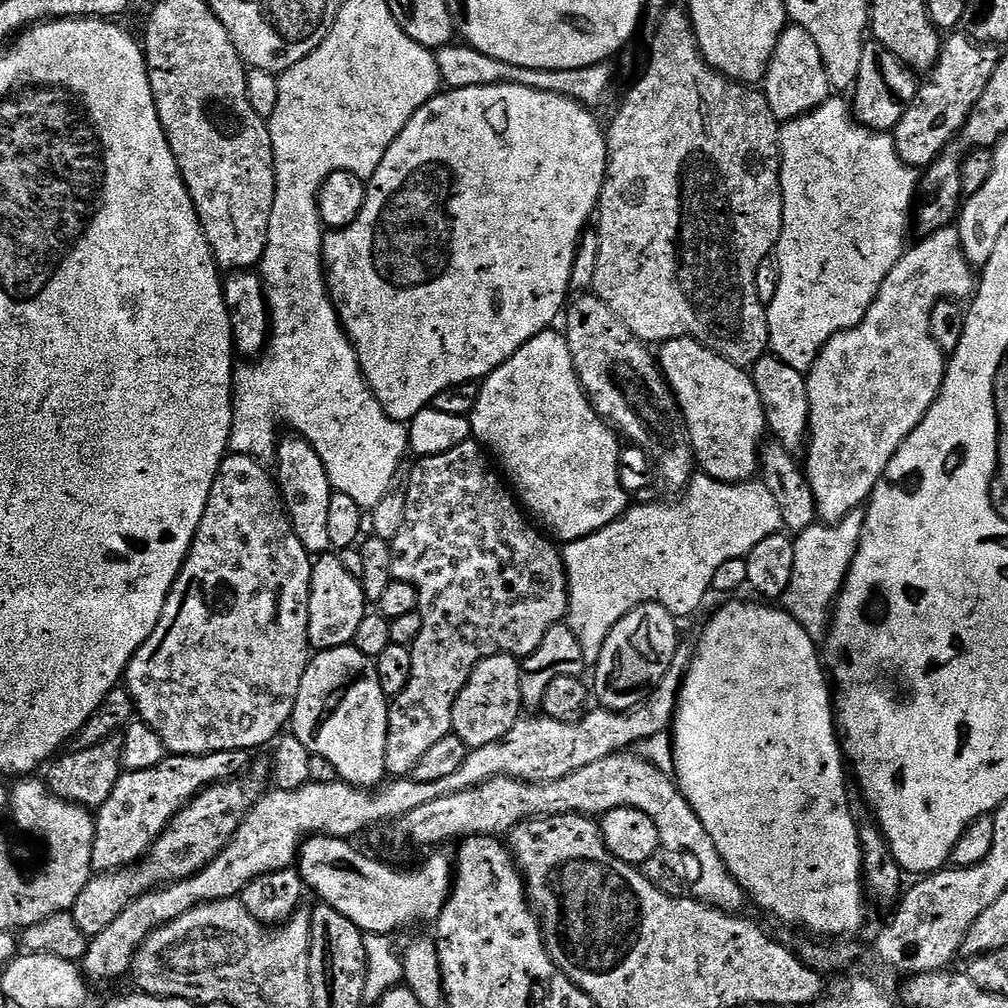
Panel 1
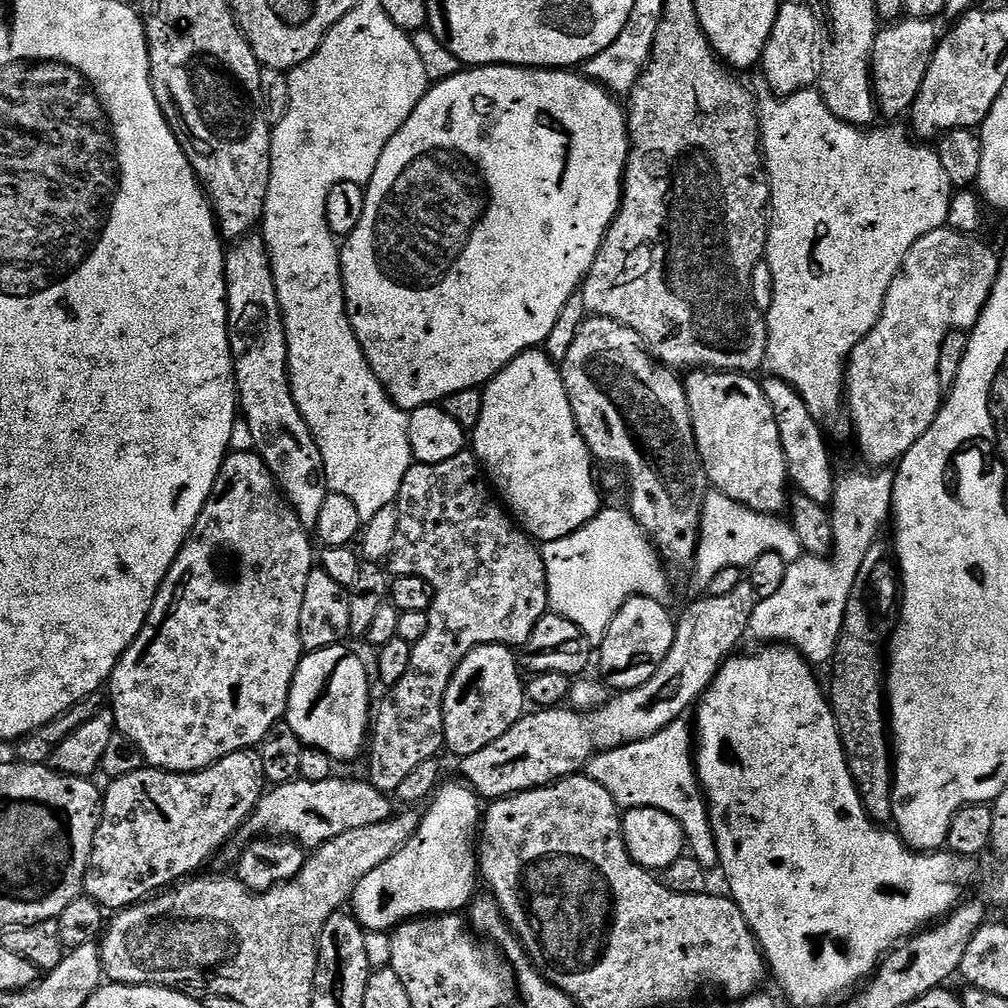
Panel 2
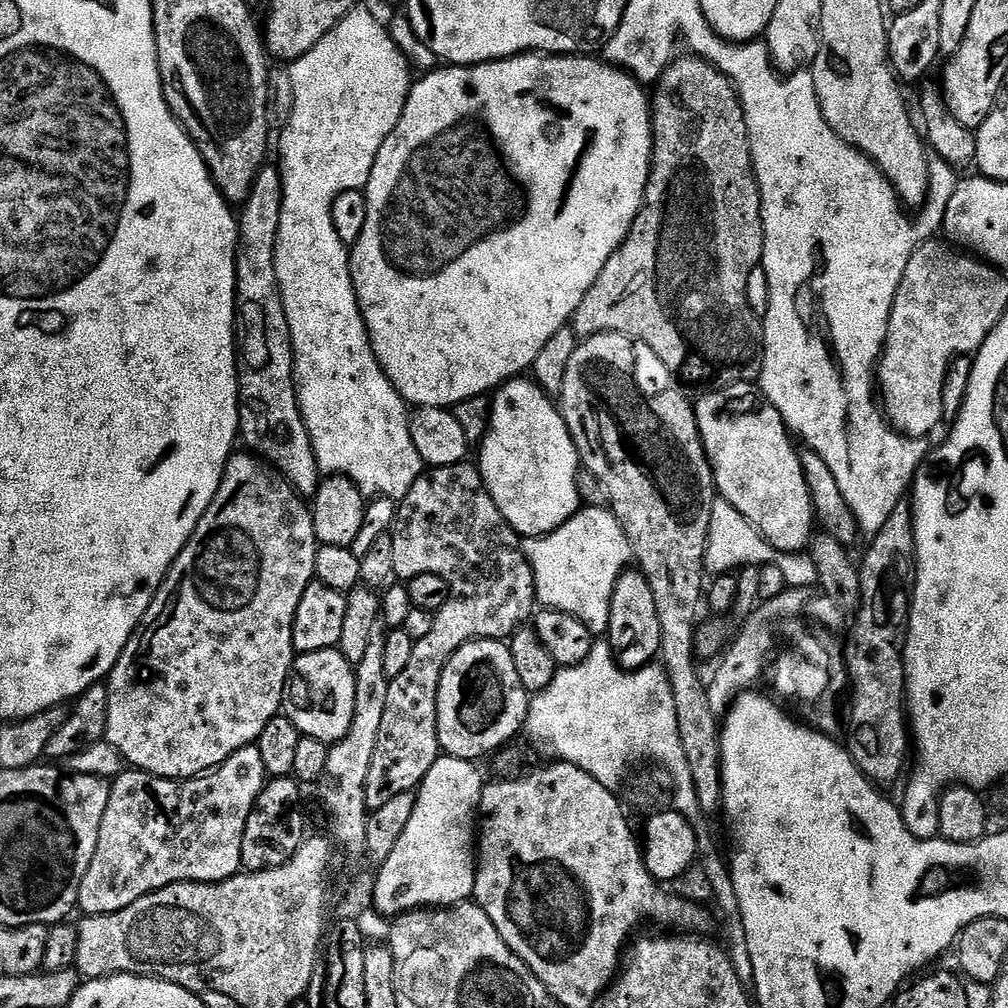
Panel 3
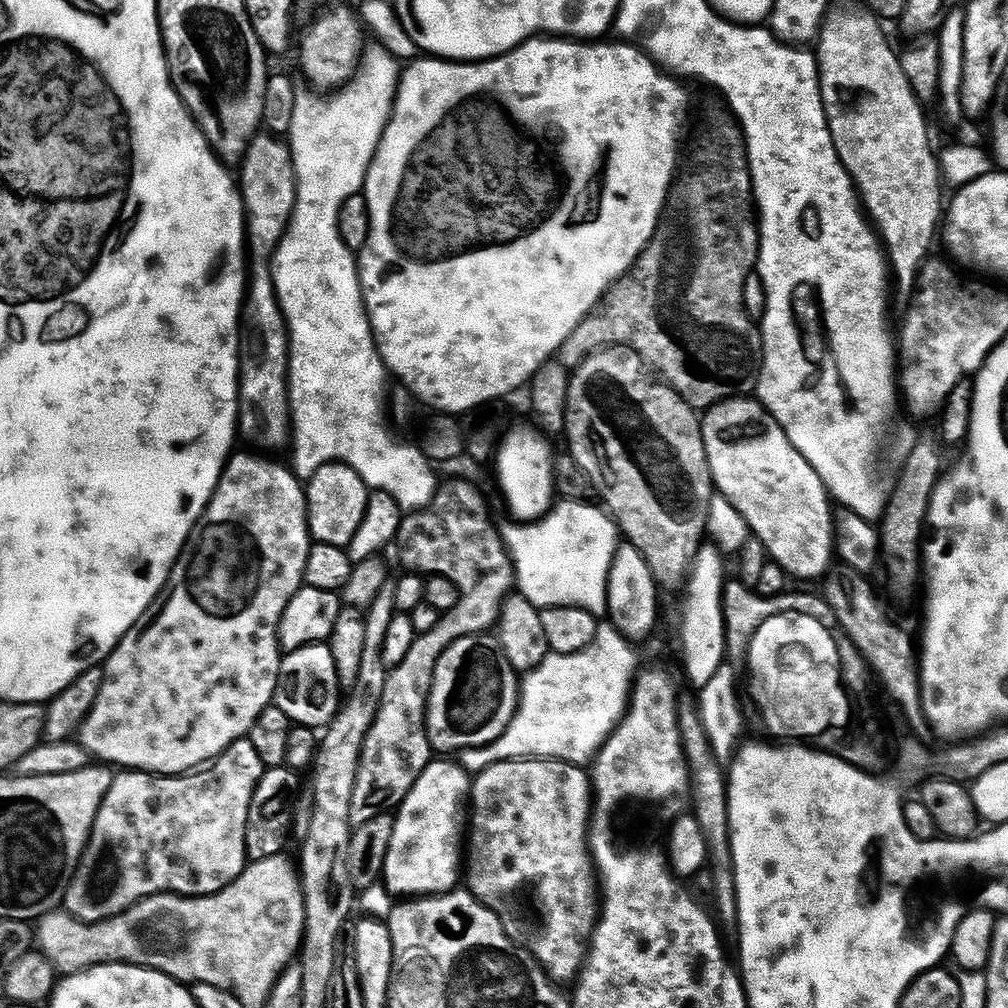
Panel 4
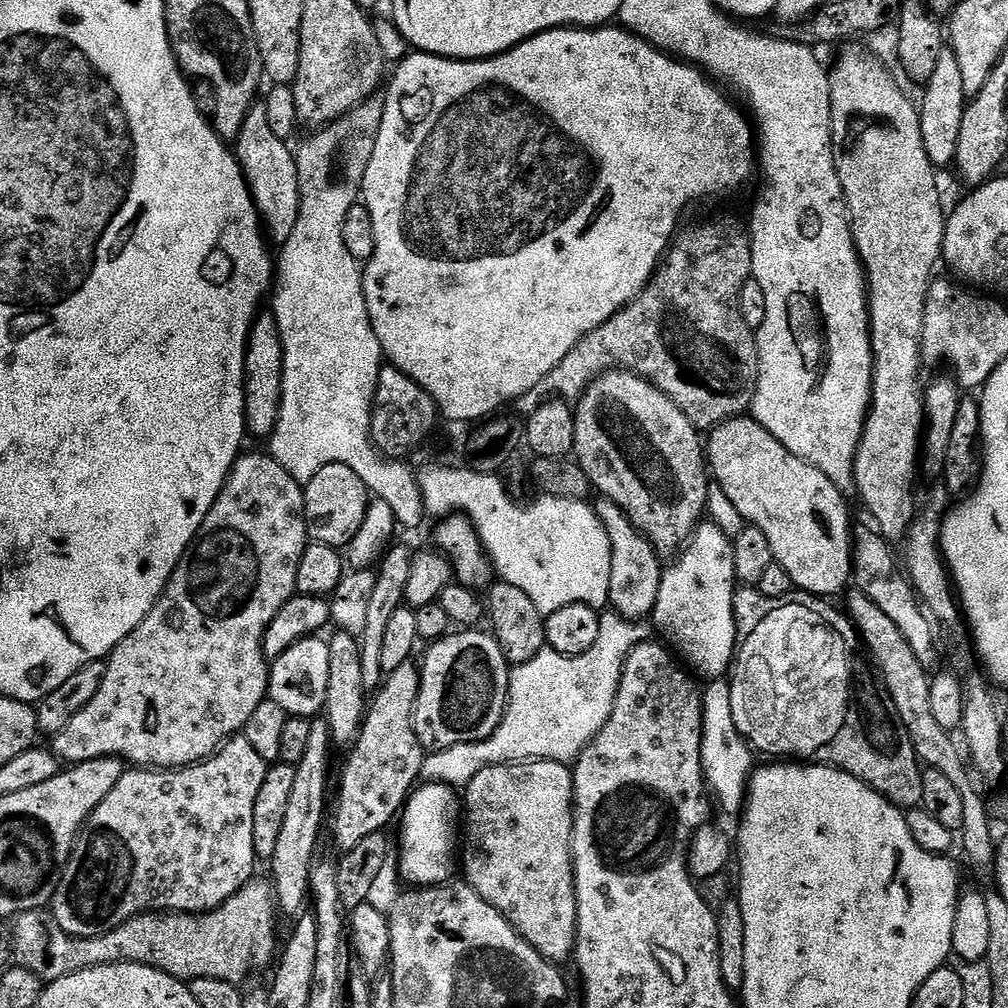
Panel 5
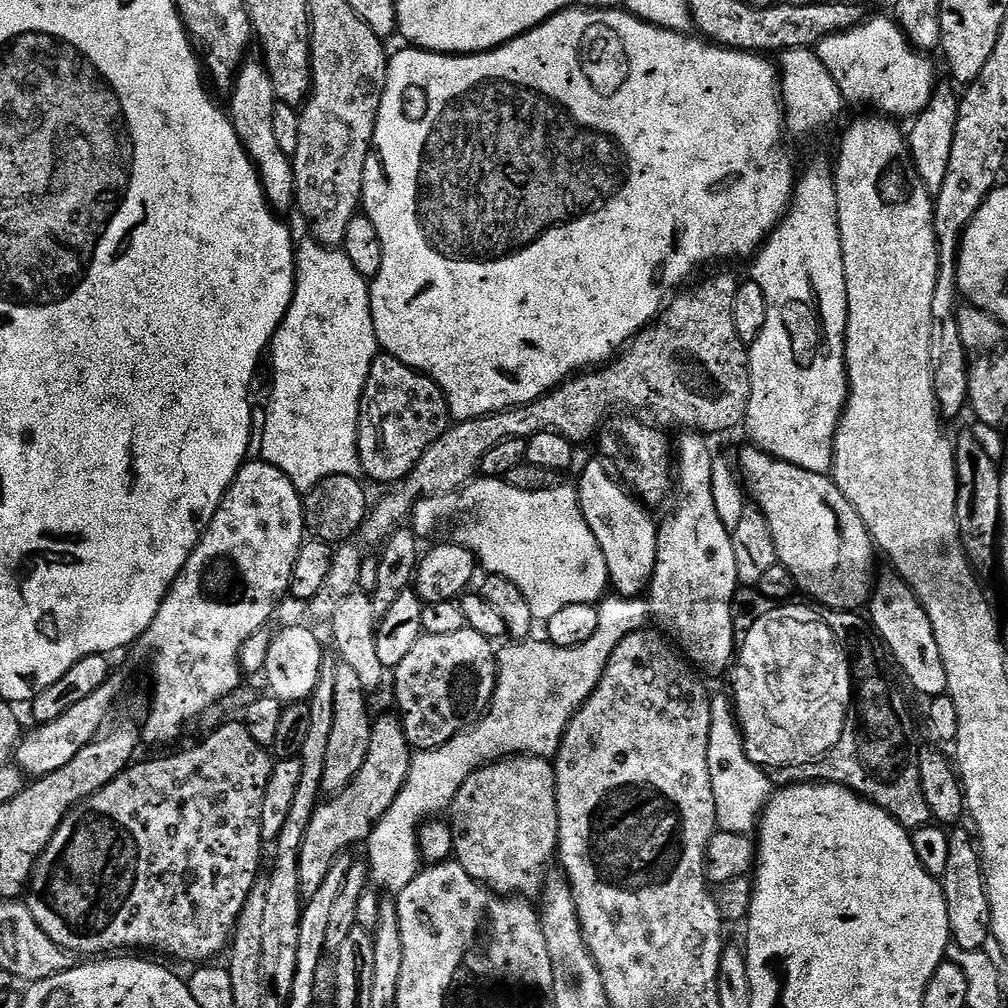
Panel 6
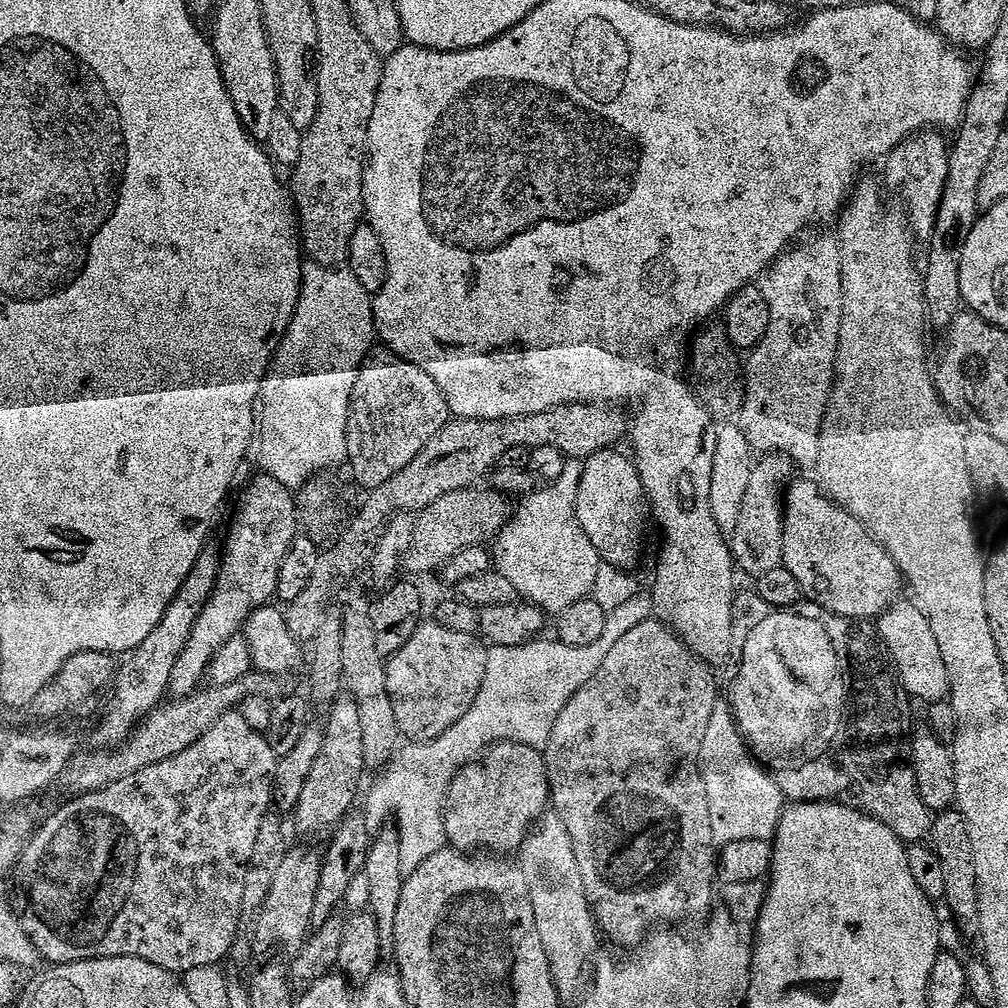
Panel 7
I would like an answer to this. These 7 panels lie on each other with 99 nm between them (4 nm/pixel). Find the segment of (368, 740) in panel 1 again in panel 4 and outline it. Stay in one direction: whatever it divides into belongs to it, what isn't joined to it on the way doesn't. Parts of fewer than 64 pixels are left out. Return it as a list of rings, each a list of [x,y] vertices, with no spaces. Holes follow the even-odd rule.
[[[312,644],[287,653],[280,663],[275,705],[295,725],[321,729],[331,724],[342,703],[342,685],[334,666],[332,649],[326,644]]]

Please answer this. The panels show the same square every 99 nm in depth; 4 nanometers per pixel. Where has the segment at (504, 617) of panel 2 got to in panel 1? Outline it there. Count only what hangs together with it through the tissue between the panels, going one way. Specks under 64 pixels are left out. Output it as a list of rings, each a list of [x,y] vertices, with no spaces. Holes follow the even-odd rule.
[[[469,438],[444,453],[444,460],[436,460],[433,456],[417,459],[416,469],[414,467],[411,469],[408,478],[408,496],[412,500],[412,508],[416,508],[416,512],[420,512],[420,516],[416,516],[416,520],[412,520],[412,524],[408,524],[408,532],[404,532],[404,536],[412,536],[412,542],[407,544],[408,540],[404,540],[406,548],[400,548],[400,552],[406,552],[404,560],[412,562],[411,584],[416,587],[416,593],[418,594],[418,611],[422,614],[422,634],[418,634],[418,638],[411,646],[412,669],[410,670],[410,682],[406,682],[406,690],[402,690],[397,696],[391,697],[388,705],[389,726],[388,737],[386,738],[385,762],[387,771],[396,778],[404,778],[411,774],[414,766],[418,766],[418,761],[426,755],[426,750],[430,750],[430,746],[442,742],[442,738],[453,735],[452,707],[458,698],[458,694],[462,694],[462,690],[466,686],[470,674],[478,666],[478,662],[501,654],[511,654],[517,658],[534,654],[534,650],[538,650],[542,638],[546,638],[546,630],[550,630],[555,624],[561,623],[568,615],[568,571],[564,568],[561,549],[539,527],[536,527],[537,529],[531,528],[524,521],[525,513],[522,511],[517,497],[510,491],[509,485],[498,474],[497,477],[492,469],[488,468],[483,455],[485,456],[485,453],[482,451],[481,445],[475,439]],[[437,526],[440,526],[440,532],[436,540],[436,546],[430,549],[428,554],[422,554],[426,550],[426,545],[432,540],[429,532],[434,531]]]

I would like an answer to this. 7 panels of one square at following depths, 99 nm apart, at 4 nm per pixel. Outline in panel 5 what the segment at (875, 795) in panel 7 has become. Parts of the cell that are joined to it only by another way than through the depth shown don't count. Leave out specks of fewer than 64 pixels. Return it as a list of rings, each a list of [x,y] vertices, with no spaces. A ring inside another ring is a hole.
[[[860,668],[857,672],[855,669],[851,673],[854,687],[850,692],[844,725],[842,730],[838,730],[834,742],[819,752],[818,760],[858,778],[897,808],[911,810],[924,802],[922,765],[916,759],[916,751],[910,742],[910,734],[906,734],[906,726],[902,726],[902,718],[898,718],[898,710],[894,710],[894,702],[884,691],[873,669],[868,668]]]

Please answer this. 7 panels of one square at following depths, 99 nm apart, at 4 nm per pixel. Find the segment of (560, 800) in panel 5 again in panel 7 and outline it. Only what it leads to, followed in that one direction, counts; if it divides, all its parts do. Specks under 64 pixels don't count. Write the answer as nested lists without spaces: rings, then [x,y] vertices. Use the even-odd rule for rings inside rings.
[[[503,740],[501,744],[485,748],[456,775],[454,782],[450,782],[450,790],[444,799],[444,825],[448,844],[469,854],[477,850],[487,850],[492,854],[519,853],[524,847],[525,838],[532,830],[532,825],[545,815],[549,808],[548,767],[544,761],[543,751],[534,746]]]

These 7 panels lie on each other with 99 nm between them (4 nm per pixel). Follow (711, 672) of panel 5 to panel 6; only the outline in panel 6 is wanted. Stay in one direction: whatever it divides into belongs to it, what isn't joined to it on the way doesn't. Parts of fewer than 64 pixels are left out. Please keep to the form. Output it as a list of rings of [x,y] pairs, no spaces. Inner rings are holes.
[[[688,430],[683,435],[680,448],[678,444],[678,451],[674,456],[676,516],[666,517],[664,524],[662,520],[656,533],[658,558],[652,575],[652,586],[646,593],[646,599],[652,611],[651,619],[661,624],[659,627],[675,641],[679,651],[693,665],[698,666],[701,673],[709,672],[712,676],[720,676],[727,668],[729,671],[738,648],[738,637],[732,631],[731,618],[732,599],[738,589],[738,566],[734,566],[734,542],[731,531],[722,526],[722,518],[718,518],[718,510],[714,507],[714,452],[708,449],[708,444],[704,441],[707,439],[701,433]]]

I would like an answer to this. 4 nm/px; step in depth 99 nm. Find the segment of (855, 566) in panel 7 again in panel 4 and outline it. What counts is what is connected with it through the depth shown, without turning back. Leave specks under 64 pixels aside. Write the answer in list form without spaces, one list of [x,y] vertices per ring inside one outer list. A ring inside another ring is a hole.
[[[737,394],[725,398],[703,413],[700,429],[704,435],[706,458],[710,462],[715,491],[725,496],[734,510],[742,514],[749,533],[760,541],[765,553],[775,563],[784,567],[789,577],[819,581],[834,558],[834,510],[824,479],[814,471],[810,462],[806,462],[806,458],[802,458],[790,438],[786,438],[786,430],[778,426],[759,399],[749,396]]]

